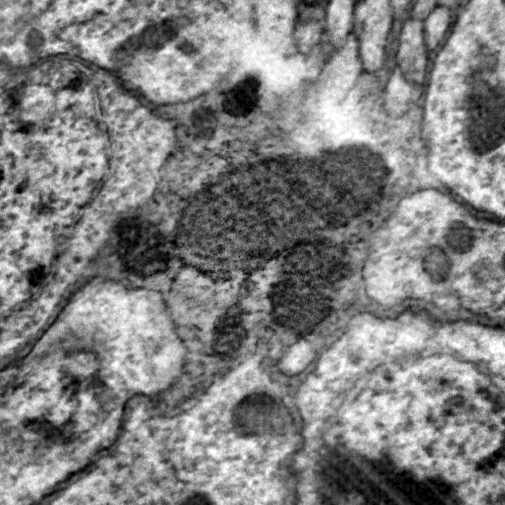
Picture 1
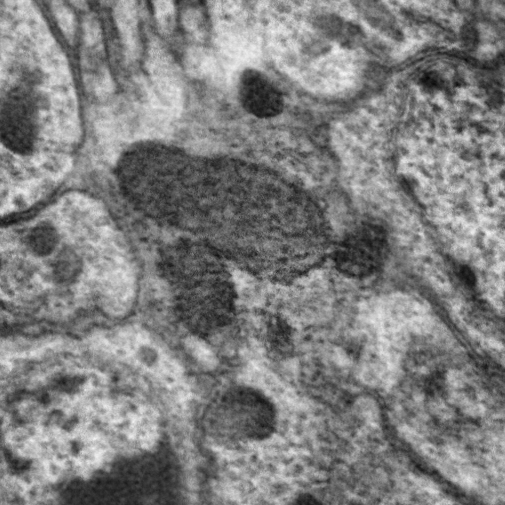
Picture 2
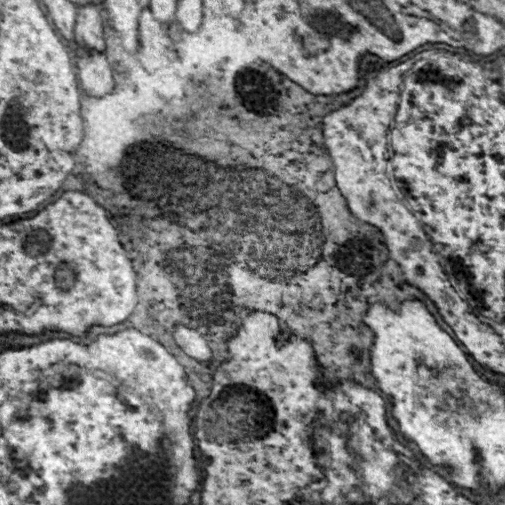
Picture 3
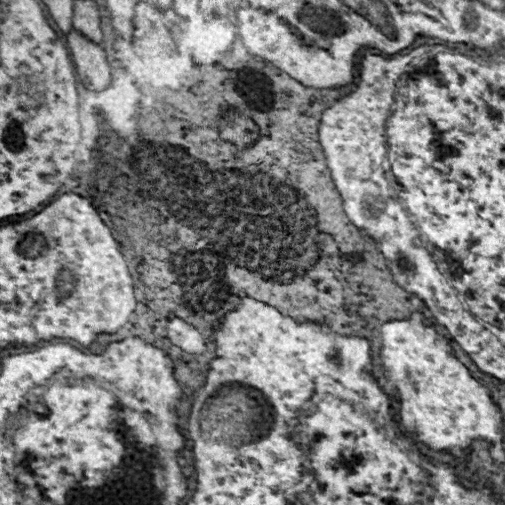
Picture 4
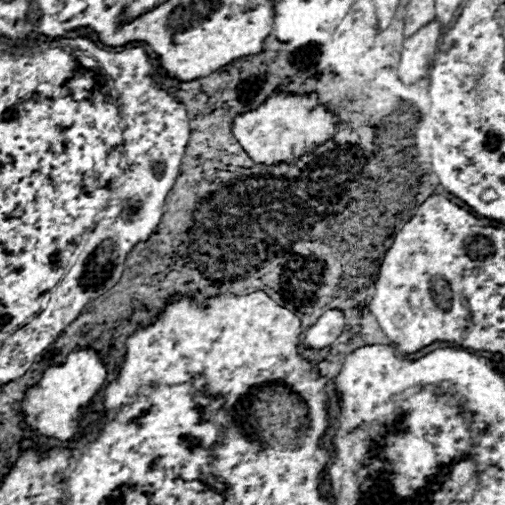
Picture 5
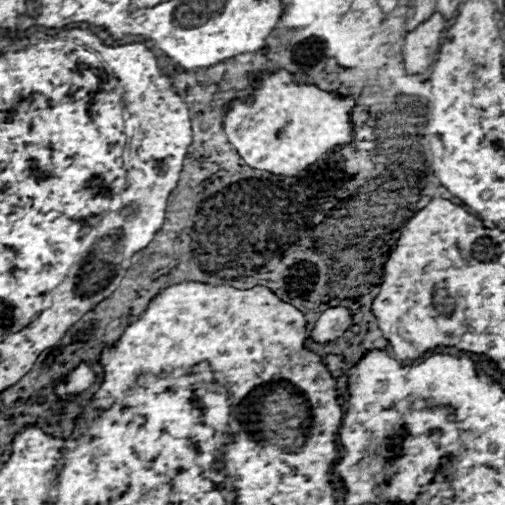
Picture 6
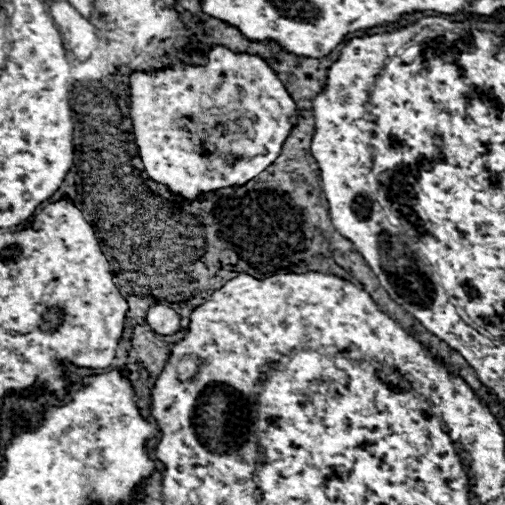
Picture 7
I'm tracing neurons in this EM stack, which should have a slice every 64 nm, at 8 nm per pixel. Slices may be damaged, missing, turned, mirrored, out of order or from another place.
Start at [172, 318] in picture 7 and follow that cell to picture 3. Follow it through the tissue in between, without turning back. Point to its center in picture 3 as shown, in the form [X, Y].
[189, 340]

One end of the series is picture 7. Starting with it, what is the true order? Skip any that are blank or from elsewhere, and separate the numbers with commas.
7, 6, 5, 4, 3, 2, 1

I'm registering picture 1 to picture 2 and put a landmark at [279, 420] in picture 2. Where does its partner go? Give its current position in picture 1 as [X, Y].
[225, 420]

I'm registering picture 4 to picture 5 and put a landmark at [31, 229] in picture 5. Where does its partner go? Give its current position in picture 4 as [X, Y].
[473, 229]

